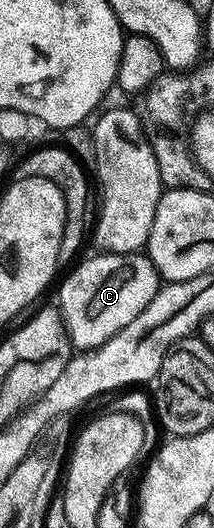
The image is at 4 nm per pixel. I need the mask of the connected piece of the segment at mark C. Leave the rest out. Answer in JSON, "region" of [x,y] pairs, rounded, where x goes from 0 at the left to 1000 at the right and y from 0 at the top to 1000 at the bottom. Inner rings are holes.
{"region":[[[449,479],[435,481],[439,487],[421,487],[393,492],[374,502],[350,500],[318,515],[318,525],[294,532],[276,551],[271,551],[271,587],[290,595],[290,608],[304,612],[308,631],[327,638],[332,652],[364,659],[369,663],[397,665],[411,661],[444,661],[481,653],[523,634],[551,633],[565,625],[579,623],[603,612],[617,612],[621,604],[636,604],[654,591],[673,589],[673,581],[692,578],[738,555],[738,549],[752,545],[757,532],[738,521],[738,509],[720,500],[706,498],[696,487],[673,479]]]}

